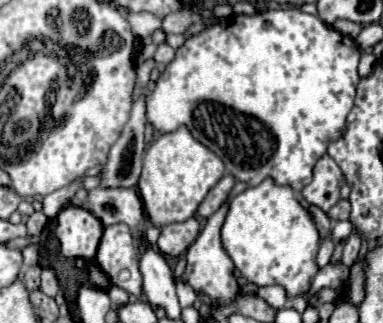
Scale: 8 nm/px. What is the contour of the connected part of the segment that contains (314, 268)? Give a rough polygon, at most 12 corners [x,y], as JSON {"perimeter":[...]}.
{"perimeter":[[272,178],[230,202],[222,244],[248,282],[306,296],[320,234]]}

